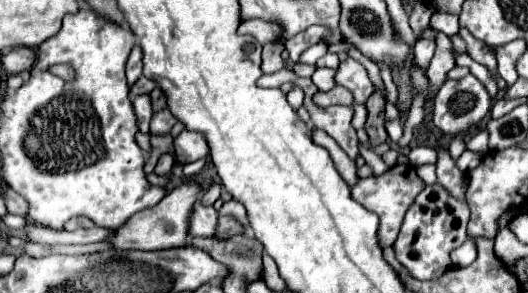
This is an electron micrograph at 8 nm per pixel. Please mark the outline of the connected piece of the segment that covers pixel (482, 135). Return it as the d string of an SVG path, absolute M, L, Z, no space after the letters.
M480 130L468 144L466 144L470 150L474 152L480 152L480 150L488 150L488 130Z

